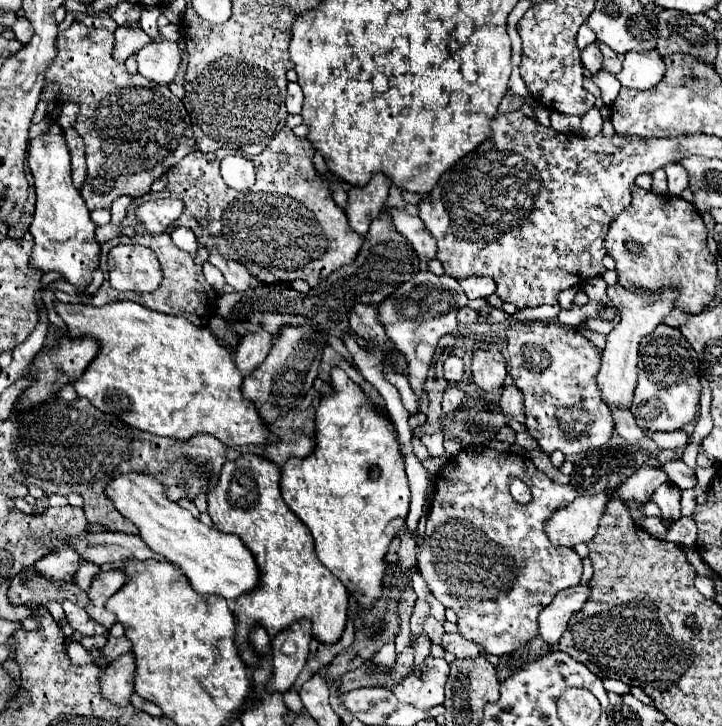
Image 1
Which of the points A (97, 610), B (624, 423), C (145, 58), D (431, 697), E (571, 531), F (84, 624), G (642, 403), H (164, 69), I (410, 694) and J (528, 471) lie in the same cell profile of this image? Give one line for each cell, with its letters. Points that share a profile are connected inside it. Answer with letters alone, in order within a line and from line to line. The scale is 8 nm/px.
A
B
C H
D I
E
F
G
J

